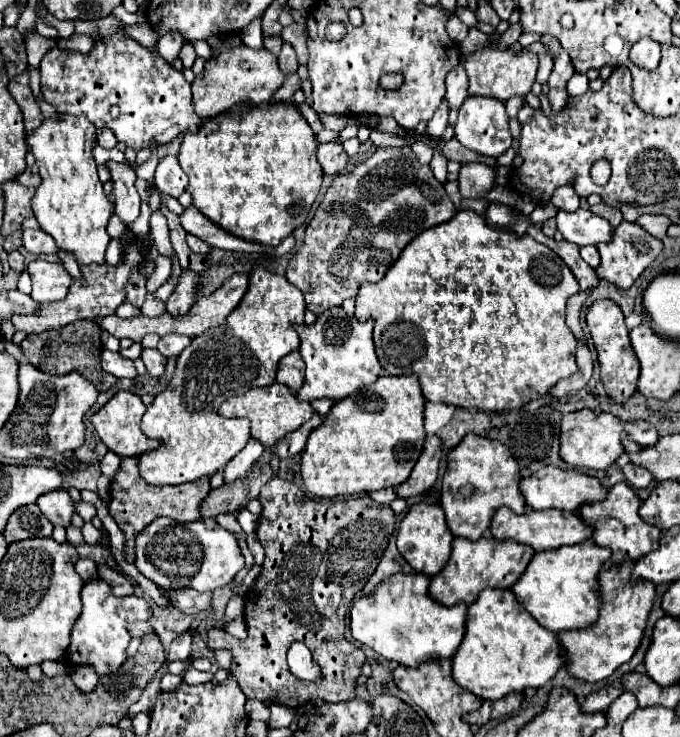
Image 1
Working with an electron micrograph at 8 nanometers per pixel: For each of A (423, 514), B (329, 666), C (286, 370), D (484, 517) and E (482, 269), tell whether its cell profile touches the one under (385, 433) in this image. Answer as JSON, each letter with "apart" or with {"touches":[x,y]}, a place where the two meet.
{"A":"apart","B":{"touches":[318,497]},"C":"apart","D":"apart","E":{"touches":[410,374]}}

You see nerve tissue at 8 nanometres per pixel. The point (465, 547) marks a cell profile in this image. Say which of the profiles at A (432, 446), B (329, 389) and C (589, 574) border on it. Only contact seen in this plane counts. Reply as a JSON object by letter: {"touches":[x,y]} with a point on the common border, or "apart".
{"A":"apart","B":"apart","C":{"touches":[524,570]}}

